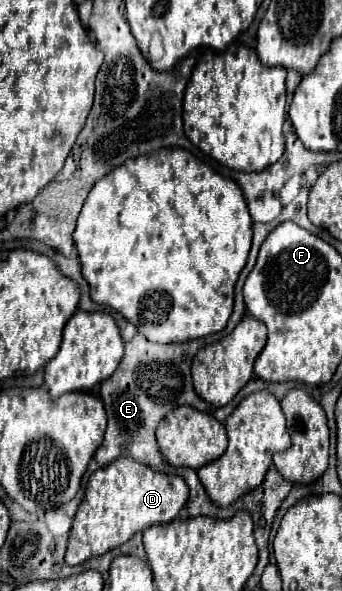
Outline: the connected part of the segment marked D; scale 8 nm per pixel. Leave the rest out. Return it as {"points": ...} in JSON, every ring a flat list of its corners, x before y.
{"points":[[120,456,90,476,84,500,78,506,78,512,72,522,66,562,70,566,82,564,128,542,136,532,146,530,148,526,172,522,186,506,186,502,188,486,184,478,154,472,150,466]]}

